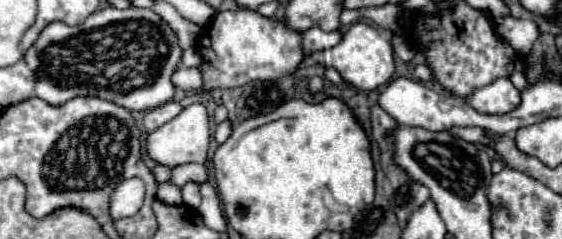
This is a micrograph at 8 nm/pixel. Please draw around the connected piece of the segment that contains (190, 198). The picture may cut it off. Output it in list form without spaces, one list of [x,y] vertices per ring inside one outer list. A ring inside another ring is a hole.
[[[187,183],[181,189],[187,189],[185,195],[185,205],[197,209],[197,205],[201,203],[201,195],[199,195],[199,183]]]

